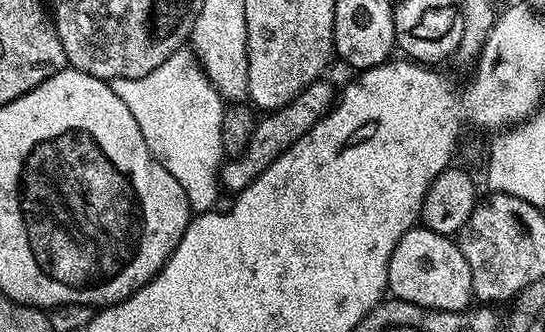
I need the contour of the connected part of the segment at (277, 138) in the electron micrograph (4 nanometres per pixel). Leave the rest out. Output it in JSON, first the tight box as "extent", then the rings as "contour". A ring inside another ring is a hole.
{"extent":[220,80,336,187],"contour":[[[326,80],[313,82],[292,99],[290,103],[279,110],[269,111],[265,116],[258,118],[258,127],[254,129],[252,140],[248,148],[240,156],[227,161],[222,167],[220,182],[223,187],[235,182],[235,187],[250,186],[256,178],[259,178],[296,140],[300,140],[307,132],[332,109],[336,102],[336,90],[326,83]]]}

